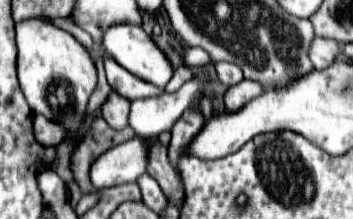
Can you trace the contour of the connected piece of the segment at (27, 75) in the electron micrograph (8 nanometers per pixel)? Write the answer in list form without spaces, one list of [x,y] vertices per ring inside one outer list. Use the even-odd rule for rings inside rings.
[[[44,19],[16,23],[16,45],[18,79],[30,109],[62,123],[68,133],[74,133],[82,125],[88,97],[96,87],[96,67],[90,53],[68,31]]]

